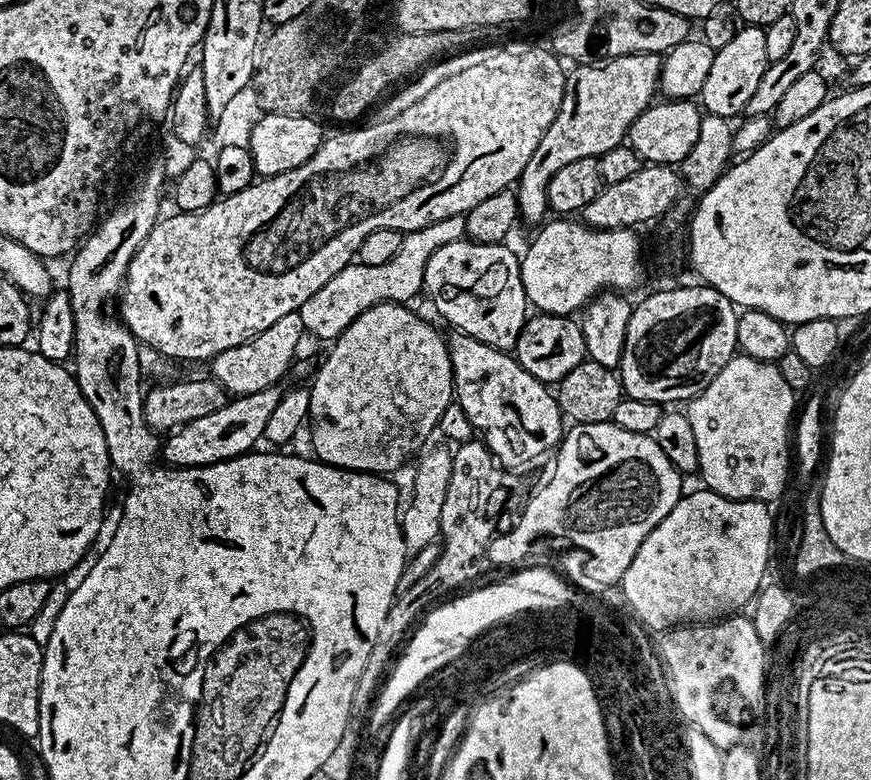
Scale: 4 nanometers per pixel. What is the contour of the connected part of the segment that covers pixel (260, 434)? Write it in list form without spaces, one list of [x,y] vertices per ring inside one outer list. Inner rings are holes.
[[[276,386],[258,390],[257,393],[237,395],[229,399],[222,410],[186,422],[163,437],[163,463],[174,468],[197,468],[243,456],[264,440],[266,422],[270,422],[270,414],[274,414],[281,395],[281,389]]]

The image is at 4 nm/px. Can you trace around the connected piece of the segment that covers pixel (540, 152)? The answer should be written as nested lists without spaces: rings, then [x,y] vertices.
[[[643,52],[629,56],[613,56],[611,60],[573,67],[564,81],[562,102],[554,122],[542,134],[538,150],[530,154],[526,170],[522,170],[514,191],[521,217],[539,225],[548,207],[548,180],[562,170],[562,166],[577,158],[599,158],[606,150],[614,150],[625,143],[632,123],[653,103],[662,75],[662,60],[657,53]]]

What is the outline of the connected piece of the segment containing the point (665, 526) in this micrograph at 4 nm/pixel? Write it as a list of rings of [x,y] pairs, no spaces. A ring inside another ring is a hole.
[[[699,491],[692,492],[689,496],[688,493],[681,495],[674,510],[670,510],[670,514],[666,514],[666,518],[662,518],[662,522],[658,522],[658,526],[654,526],[654,530],[650,530],[650,534],[644,539],[642,546],[638,546],[638,554],[634,554],[634,562],[630,562],[624,575],[622,589],[624,588],[624,596],[628,599],[629,606],[632,607],[631,615],[643,624],[645,629],[667,630],[685,624],[706,624],[723,620],[739,613],[740,608],[747,601],[757,597],[757,593],[765,583],[764,571],[768,568],[768,555],[772,552],[772,516],[768,513],[769,505],[759,500],[731,500],[725,496],[719,496],[717,492]]]

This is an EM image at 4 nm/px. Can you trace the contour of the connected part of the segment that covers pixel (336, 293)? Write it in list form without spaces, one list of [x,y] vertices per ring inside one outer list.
[[[451,216],[442,222],[419,228],[418,231],[403,235],[403,246],[390,262],[379,266],[366,266],[353,262],[343,267],[338,275],[330,278],[313,297],[308,298],[300,307],[302,324],[305,331],[327,342],[335,341],[367,309],[382,303],[407,303],[423,289],[426,262],[441,246],[465,237],[464,216]]]

